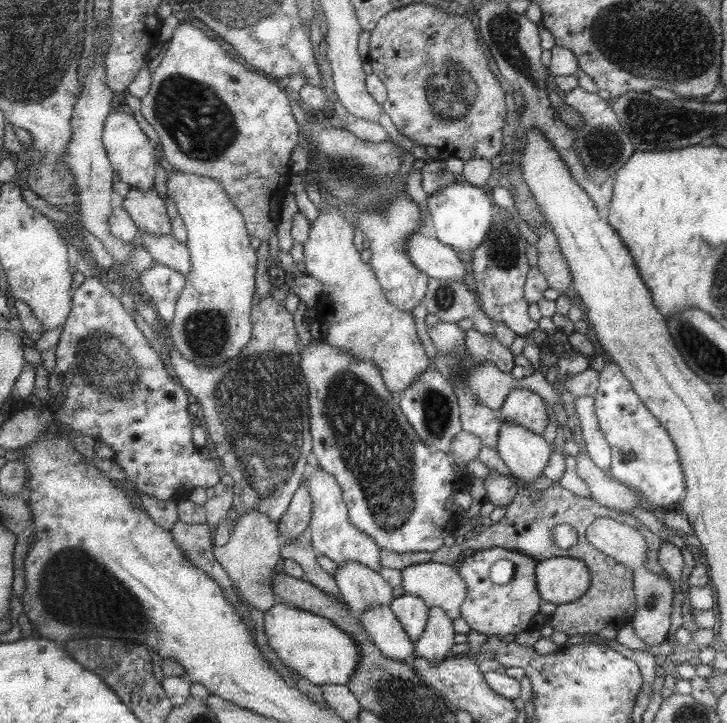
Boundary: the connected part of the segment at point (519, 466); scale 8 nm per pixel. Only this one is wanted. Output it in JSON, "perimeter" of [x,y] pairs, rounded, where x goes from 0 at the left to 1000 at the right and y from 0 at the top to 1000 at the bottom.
{"perimeter":[[[693,581],[686,585],[685,596],[681,624],[699,647],[702,658],[717,667],[733,667],[747,658],[758,622],[746,602]]]}

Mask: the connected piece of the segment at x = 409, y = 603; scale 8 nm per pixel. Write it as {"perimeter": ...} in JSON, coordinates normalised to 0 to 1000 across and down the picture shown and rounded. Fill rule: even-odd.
{"perimeter":[[[558,820],[541,828],[536,838],[547,860],[557,869],[565,889],[574,888],[585,874],[590,859],[590,841],[579,828]]]}

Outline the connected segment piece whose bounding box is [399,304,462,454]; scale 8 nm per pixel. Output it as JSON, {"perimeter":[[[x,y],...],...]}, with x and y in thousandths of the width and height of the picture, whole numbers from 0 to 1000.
{"perimeter":[[[574,420],[565,429],[565,433],[571,434],[571,445],[576,445],[576,462],[574,465],[576,465],[582,481],[585,481],[585,491],[590,495],[590,506],[587,506],[587,517],[582,517],[582,523],[575,523],[554,541],[549,562],[554,562],[558,582],[564,585],[569,599],[575,602],[582,613],[586,613],[593,622],[616,628],[620,607],[635,595],[634,570],[630,567],[630,548],[624,545],[615,524],[600,510],[600,481],[596,479],[583,448],[585,437],[589,433],[585,423]]]}

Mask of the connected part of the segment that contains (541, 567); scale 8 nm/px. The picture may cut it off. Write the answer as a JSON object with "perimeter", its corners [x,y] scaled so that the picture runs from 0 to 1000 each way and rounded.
{"perimeter":[[[761,770],[739,776],[739,815],[747,833],[761,837],[788,834],[812,811],[812,793],[802,776]]]}

